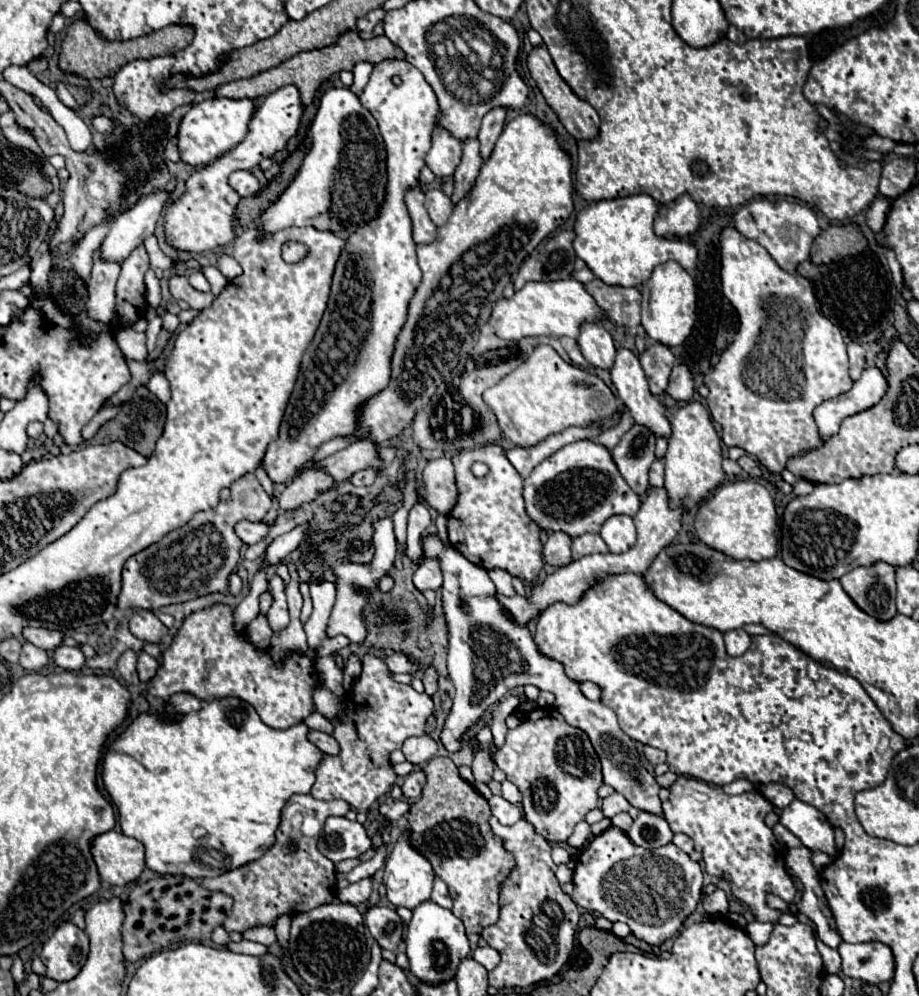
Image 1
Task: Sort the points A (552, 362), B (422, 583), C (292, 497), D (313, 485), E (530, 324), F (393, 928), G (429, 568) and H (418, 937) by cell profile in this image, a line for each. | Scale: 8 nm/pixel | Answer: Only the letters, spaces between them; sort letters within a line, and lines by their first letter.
A
B G
C D
E
F
H

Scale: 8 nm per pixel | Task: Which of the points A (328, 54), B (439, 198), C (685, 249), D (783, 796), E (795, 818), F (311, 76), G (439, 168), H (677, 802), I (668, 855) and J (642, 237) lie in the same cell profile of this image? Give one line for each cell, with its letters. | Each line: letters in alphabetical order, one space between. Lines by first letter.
A F
B
C J
D
E
G
H
I

